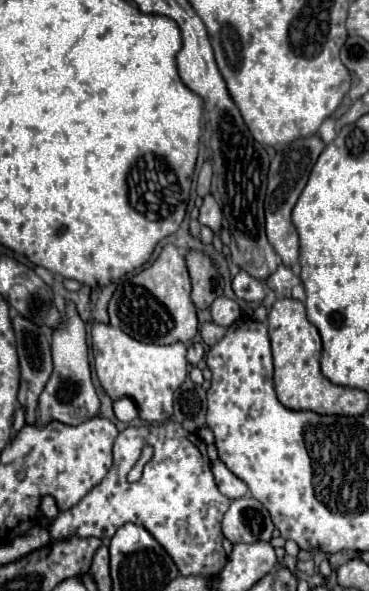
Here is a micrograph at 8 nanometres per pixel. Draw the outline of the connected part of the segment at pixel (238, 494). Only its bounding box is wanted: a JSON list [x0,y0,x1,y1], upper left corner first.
[212,460,248,500]

